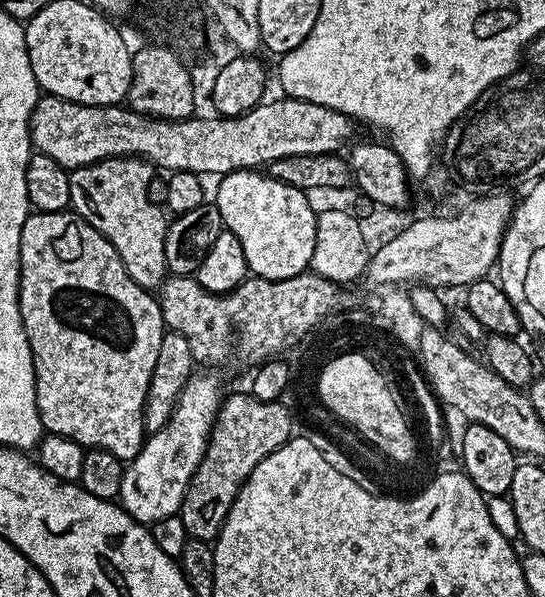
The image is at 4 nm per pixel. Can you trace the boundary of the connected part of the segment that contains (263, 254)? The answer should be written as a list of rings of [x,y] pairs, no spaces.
[[[234,171],[218,181],[215,204],[221,223],[243,246],[248,272],[272,281],[306,272],[315,251],[317,214],[307,205],[305,190],[279,183],[261,171]]]

